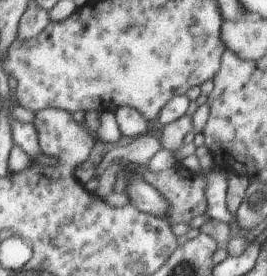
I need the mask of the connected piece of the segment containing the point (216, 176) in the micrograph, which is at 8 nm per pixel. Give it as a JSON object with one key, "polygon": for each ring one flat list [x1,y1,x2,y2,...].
{"polygon":[[216,167,217,171,211,171,207,175,207,187,205,187,205,197,207,200,207,211,205,213,210,219,223,221,234,227,237,222,235,214,227,211,226,193,228,187,227,177,225,172,220,167]]}

